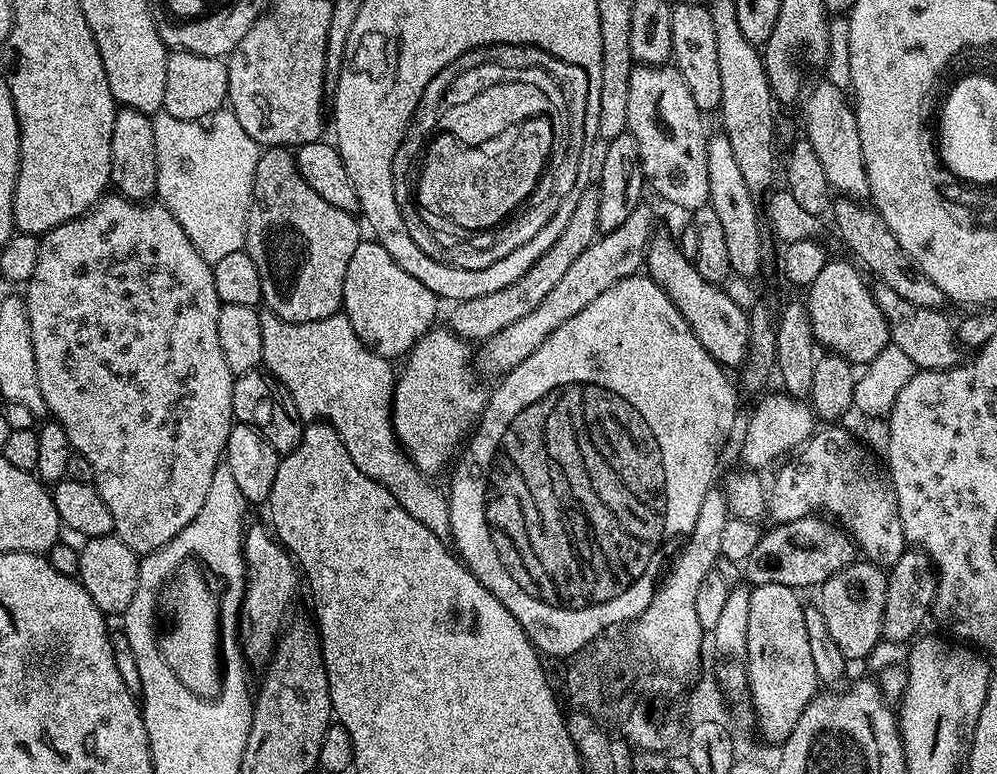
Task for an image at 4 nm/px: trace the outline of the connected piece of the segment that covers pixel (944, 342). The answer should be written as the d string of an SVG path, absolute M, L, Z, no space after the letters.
M877 283L872 288L872 296L888 323L890 343L898 346L898 350L904 351L917 370L933 372L939 368L953 368L955 364L961 363L962 348L958 343L957 329L943 316L943 311L914 306L914 302L906 302L906 298L901 298L895 290L890 290L890 286L882 283Z

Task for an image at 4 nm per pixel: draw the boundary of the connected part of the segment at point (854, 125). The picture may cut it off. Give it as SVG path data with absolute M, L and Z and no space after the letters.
M827 78L821 79L821 84L811 88L812 85L802 100L803 135L810 142L810 146L814 146L814 151L822 162L822 170L828 179L829 189L836 191L837 188L841 197L850 200L867 201L870 197L870 182L866 178L866 162L862 158L862 138L858 138L858 122L853 105L845 89L834 86Z

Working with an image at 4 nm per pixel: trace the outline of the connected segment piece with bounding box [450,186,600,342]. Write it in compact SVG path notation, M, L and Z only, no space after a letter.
M599 187L583 188L579 189L575 197L576 204L571 205L572 213L566 222L566 230L562 230L558 237L558 242L554 242L554 246L550 246L550 250L546 250L546 254L542 254L542 258L538 258L538 262L534 262L534 266L530 266L530 270L526 270L526 274L522 274L518 282L506 286L503 290L497 290L495 294L485 294L483 298L461 300L453 307L456 309L452 312L450 327L457 336L469 342L486 341L498 334L498 330L506 330L506 326L511 326L512 323L519 322L525 314L530 314L530 310L535 310L542 298L546 298L546 294L550 294L550 290L558 286L558 281L566 275L566 269L577 260L582 250L586 250L598 239L600 232Z

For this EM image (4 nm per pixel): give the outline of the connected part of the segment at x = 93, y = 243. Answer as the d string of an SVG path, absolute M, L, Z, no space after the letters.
M119 194L101 196L100 201L83 216L43 233L39 242L38 264L34 266L34 274L26 281L22 292L30 322L30 342L34 342L38 390L42 390L42 398L51 419L66 430L73 453L86 458L86 462L94 466L94 483L102 494L102 502L106 502L114 518L112 530L115 536L138 554L153 552L186 530L186 526L194 522L198 510L202 510L202 502L206 502L210 482L214 482L214 470L222 463L224 447L234 423L234 377L230 366L226 366L222 345L218 342L218 310L221 302L218 290L214 290L212 265L202 258L202 254L198 254L194 242L186 238L186 230L182 230L178 218L174 218L169 208L159 202L128 200Z

